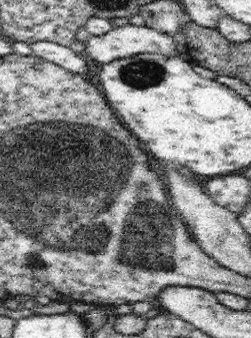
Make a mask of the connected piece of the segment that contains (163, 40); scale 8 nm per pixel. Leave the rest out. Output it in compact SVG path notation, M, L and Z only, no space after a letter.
M128 23L120 27L113 26L106 34L90 34L85 53L98 62L114 62L118 58L128 58L132 54L153 52L162 56L179 56L176 41L162 31L136 26Z

